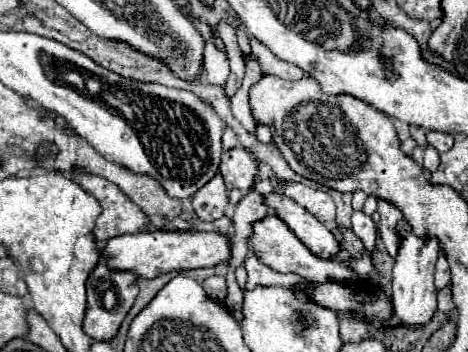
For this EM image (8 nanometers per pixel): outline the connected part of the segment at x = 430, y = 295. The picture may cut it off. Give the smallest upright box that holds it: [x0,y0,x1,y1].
[392,220,440,326]

